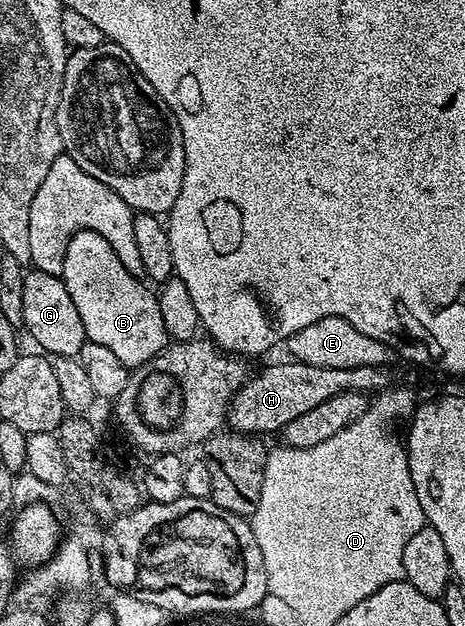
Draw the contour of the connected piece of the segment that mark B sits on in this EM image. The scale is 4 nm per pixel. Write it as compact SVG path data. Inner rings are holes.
M79 230L70 238L69 243L65 245L65 259L59 277L65 283L67 293L79 312L79 320L83 320L85 337L88 341L103 344L103 348L109 349L117 359L123 360L123 364L130 368L152 363L153 358L165 349L167 335L157 303L158 295L153 290L149 291L144 286L146 283L138 275L123 268L123 260L115 256L115 248L111 248L111 244L107 244L107 240L99 236L99 232Z

